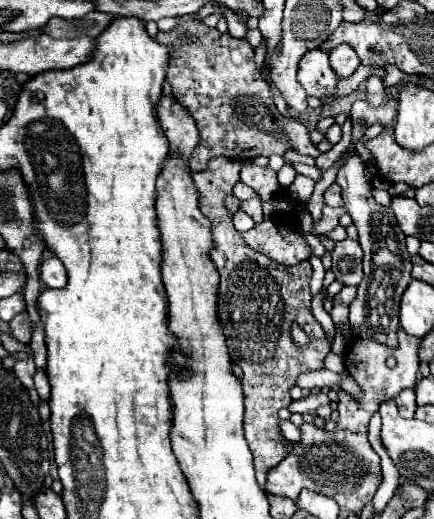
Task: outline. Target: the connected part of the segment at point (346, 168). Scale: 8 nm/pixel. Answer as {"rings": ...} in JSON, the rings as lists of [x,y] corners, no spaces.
{"rings":[[[350,146],[342,156],[336,182],[342,186],[344,208],[352,216],[358,228],[358,242],[364,250],[364,280],[358,286],[358,296],[350,304],[350,326],[358,338],[376,340],[380,344],[396,346],[396,330],[400,326],[398,308],[400,296],[408,282],[412,280],[412,260],[406,250],[404,232],[396,224],[394,212],[380,206],[372,196],[372,184],[366,176],[366,162],[360,158],[358,150]]]}

